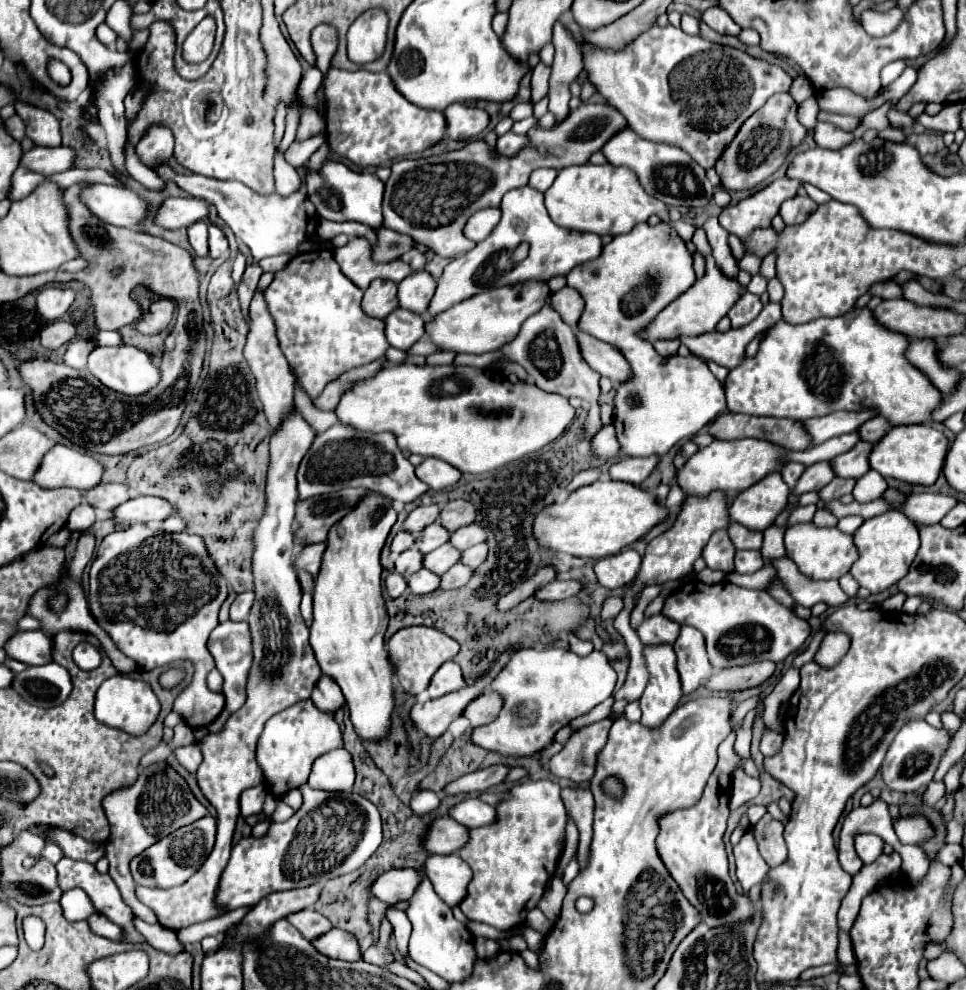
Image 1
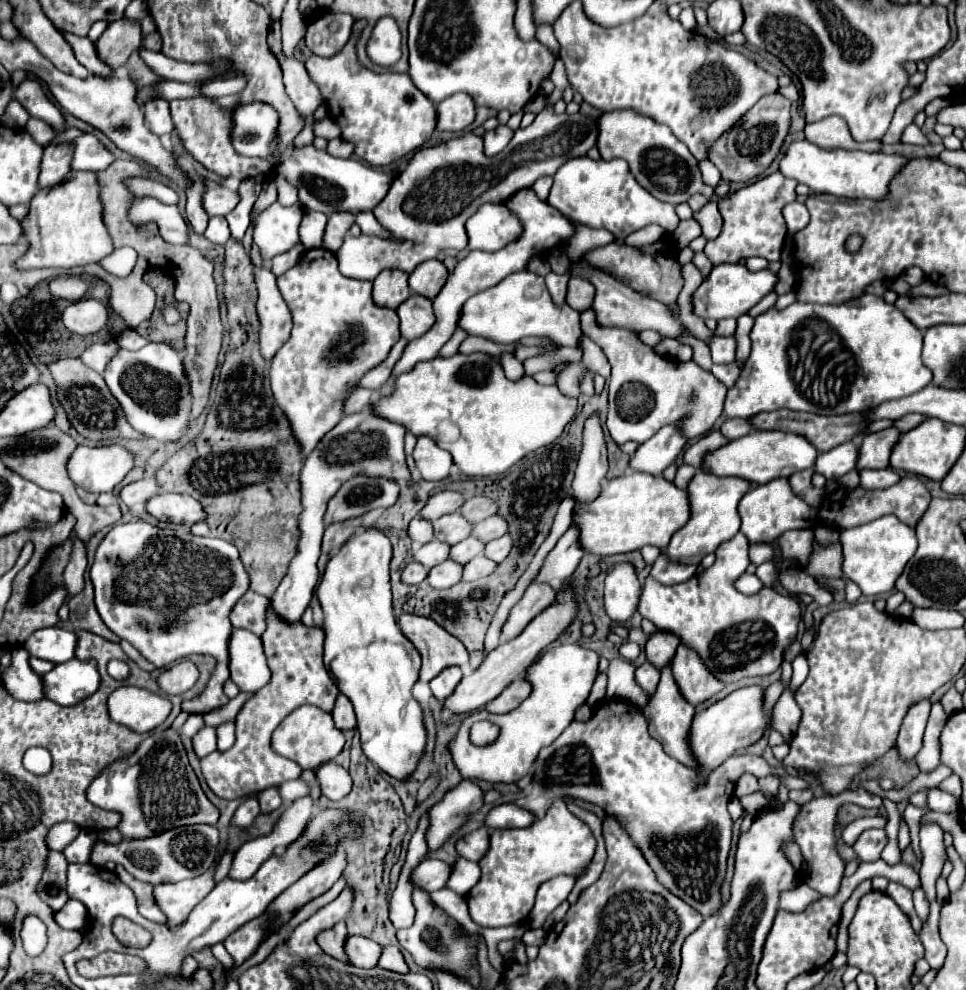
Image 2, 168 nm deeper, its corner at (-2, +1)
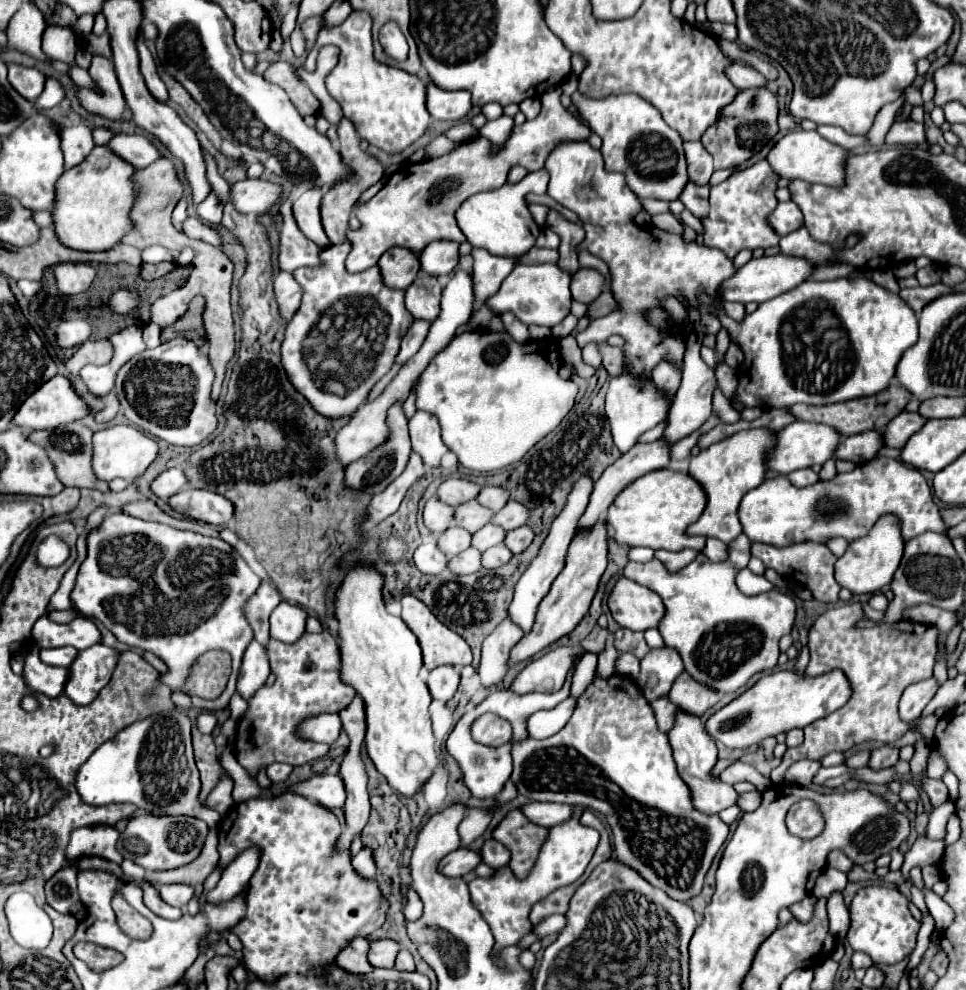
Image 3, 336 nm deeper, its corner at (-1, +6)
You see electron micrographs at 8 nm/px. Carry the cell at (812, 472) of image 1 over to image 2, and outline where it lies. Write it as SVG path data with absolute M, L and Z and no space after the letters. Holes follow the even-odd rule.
M846 442L840 444L836 448L832 448L830 452L824 452L818 456L814 470L820 472L822 476L826 476L828 480L838 480L844 474L848 474L850 470L856 468L858 462L858 444L856 442Z

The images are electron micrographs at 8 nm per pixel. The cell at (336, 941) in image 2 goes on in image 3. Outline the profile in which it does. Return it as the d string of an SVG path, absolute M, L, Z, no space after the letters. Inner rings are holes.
M353 937L345 949L337 953L337 965L353 973L369 973L371 965L367 961L369 941L363 937Z

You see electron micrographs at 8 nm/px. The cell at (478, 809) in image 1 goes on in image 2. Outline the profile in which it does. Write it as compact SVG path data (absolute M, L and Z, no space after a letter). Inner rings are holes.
M502 804L490 810L486 818L488 828L526 828L536 820L532 812L526 808L520 808L516 804Z

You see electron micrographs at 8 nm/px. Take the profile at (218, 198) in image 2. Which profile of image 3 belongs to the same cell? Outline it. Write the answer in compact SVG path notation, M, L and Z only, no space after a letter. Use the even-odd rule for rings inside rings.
M243 179L231 185L231 201L239 213L265 213L279 197L281 187L261 179Z

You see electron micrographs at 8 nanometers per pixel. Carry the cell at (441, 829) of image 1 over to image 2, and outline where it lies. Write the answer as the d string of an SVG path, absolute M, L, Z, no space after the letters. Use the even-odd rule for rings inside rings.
M480 828L480 830L468 834L464 840L460 840L456 844L456 850L460 852L462 858L478 862L478 860L482 860L482 856L486 856L488 846L490 846L490 830Z

